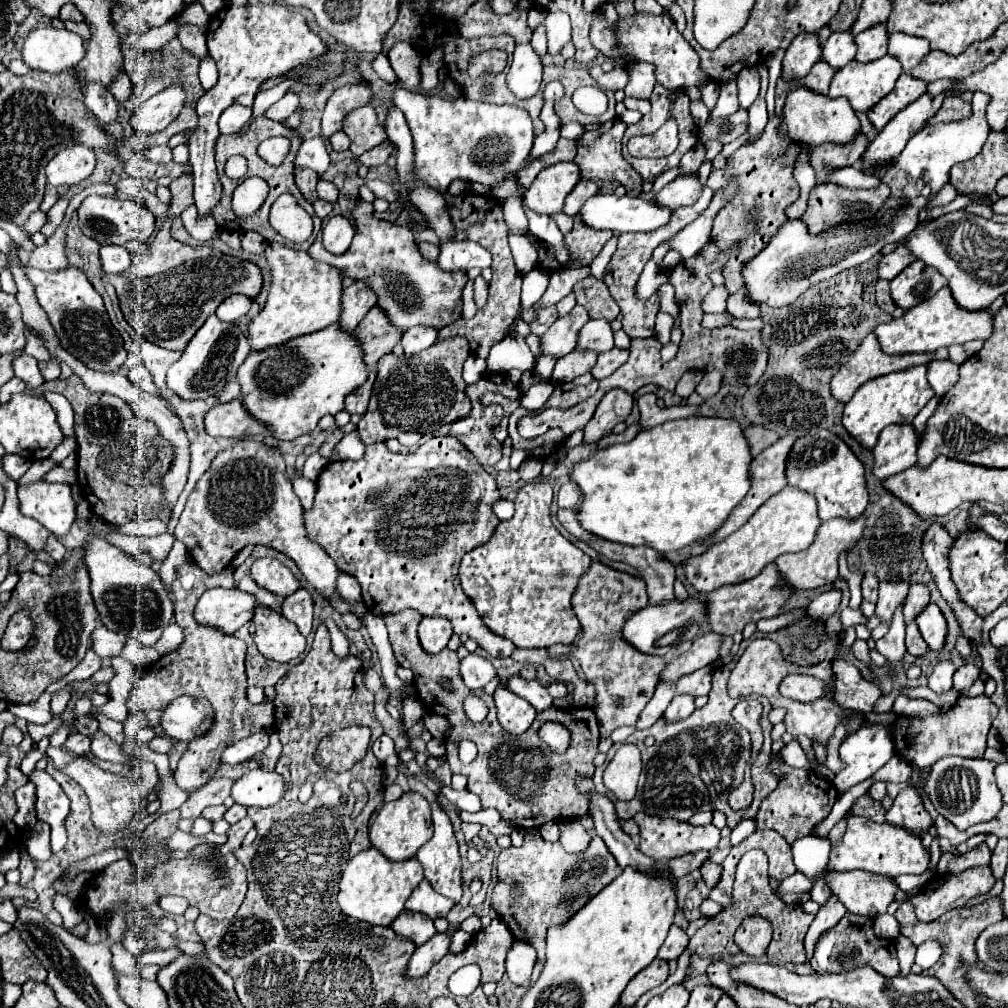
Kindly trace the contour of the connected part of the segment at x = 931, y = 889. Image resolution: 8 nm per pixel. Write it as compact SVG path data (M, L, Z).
M972 866L960 874L934 874L916 896L908 898L908 902L914 906L914 912L922 922L932 922L948 912L948 908L962 908L970 898L986 894L992 886L994 876L990 866Z

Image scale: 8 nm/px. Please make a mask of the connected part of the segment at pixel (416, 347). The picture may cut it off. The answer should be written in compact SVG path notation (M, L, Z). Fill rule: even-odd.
M412 328L408 330L408 334L402 336L402 346L404 346L404 354L412 356L422 352L424 348L430 348L436 340L436 330L432 328Z

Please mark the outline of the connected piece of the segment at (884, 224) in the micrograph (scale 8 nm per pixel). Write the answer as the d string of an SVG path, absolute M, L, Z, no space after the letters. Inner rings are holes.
M922 196L912 200L902 200L898 202L898 208L874 216L870 220L870 228L864 228L864 234L862 230L858 230L858 232L844 232L840 236L832 236L832 246L826 244L822 236L812 236L802 220L784 222L784 226L772 236L768 246L760 254L756 254L756 258L752 258L742 266L742 278L744 278L748 302L760 302L772 308L790 306L808 288L830 280L842 270L864 264L874 254L878 254L886 244L894 244L900 238L908 236L916 228L918 212L924 206L926 206L926 198Z

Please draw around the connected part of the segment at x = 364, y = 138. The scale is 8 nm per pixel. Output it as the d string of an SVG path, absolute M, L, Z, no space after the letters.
M372 104L352 110L344 118L342 130L350 138L350 152L354 156L360 156L366 150L372 150L374 146L378 146L386 140L386 130L378 122L378 116L376 116L376 110Z

